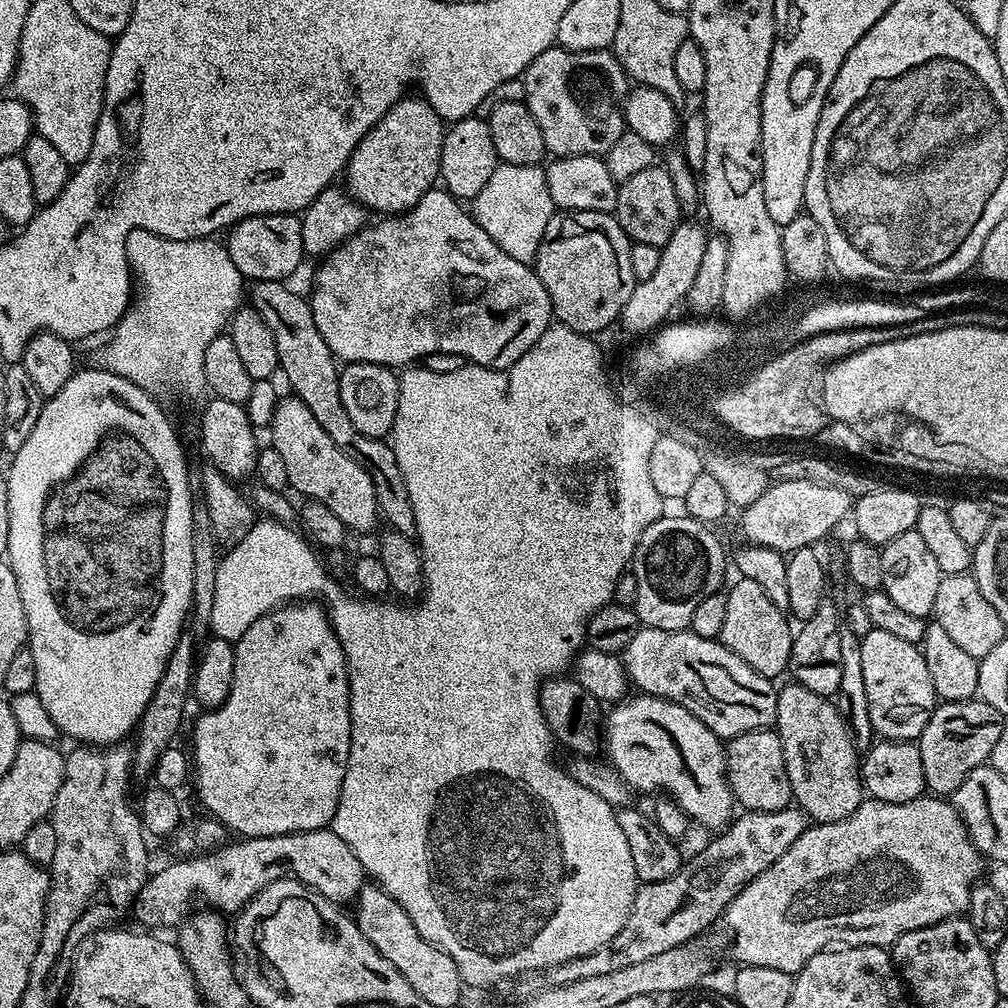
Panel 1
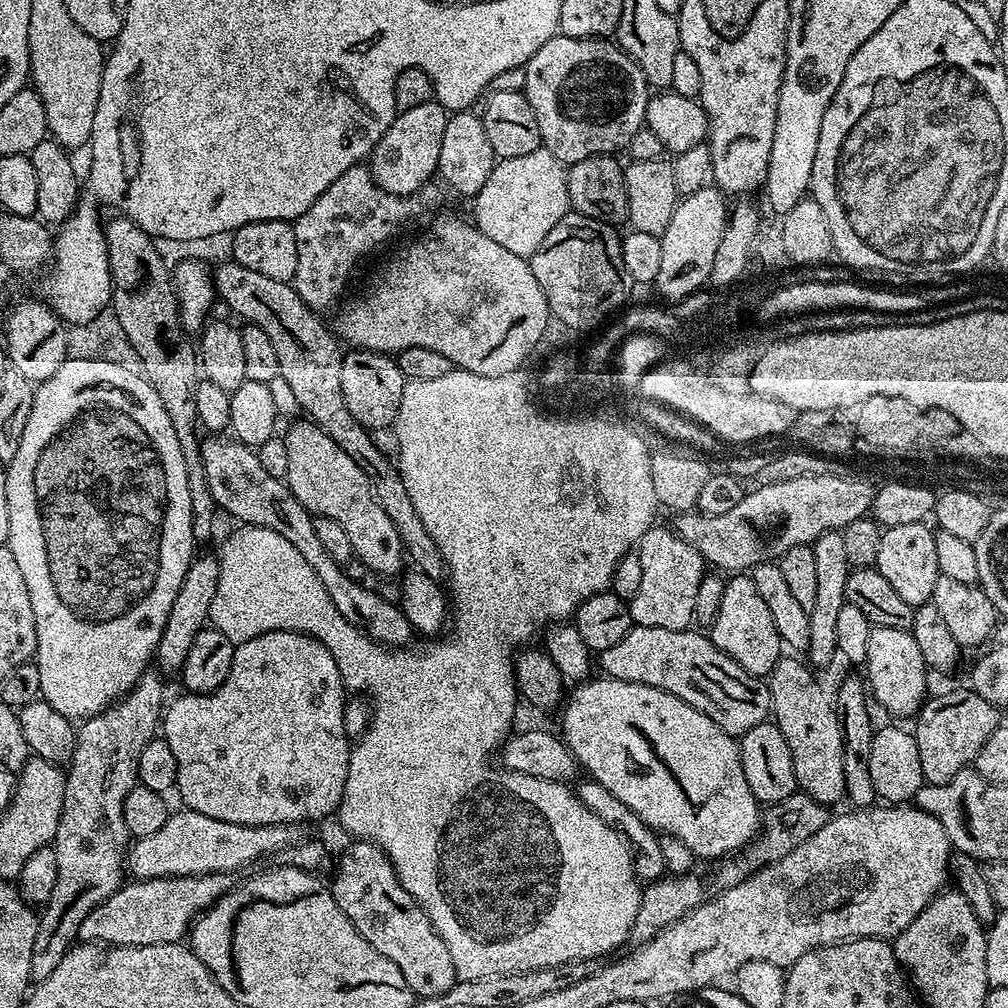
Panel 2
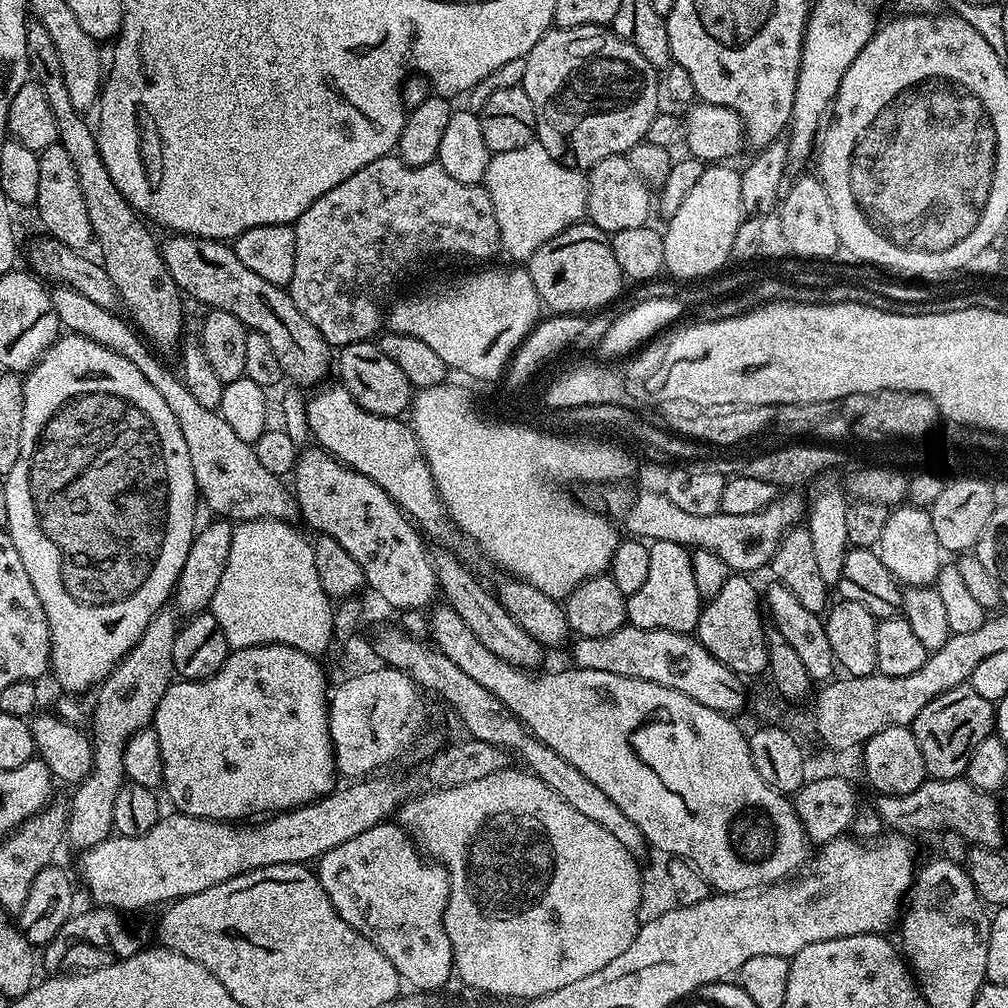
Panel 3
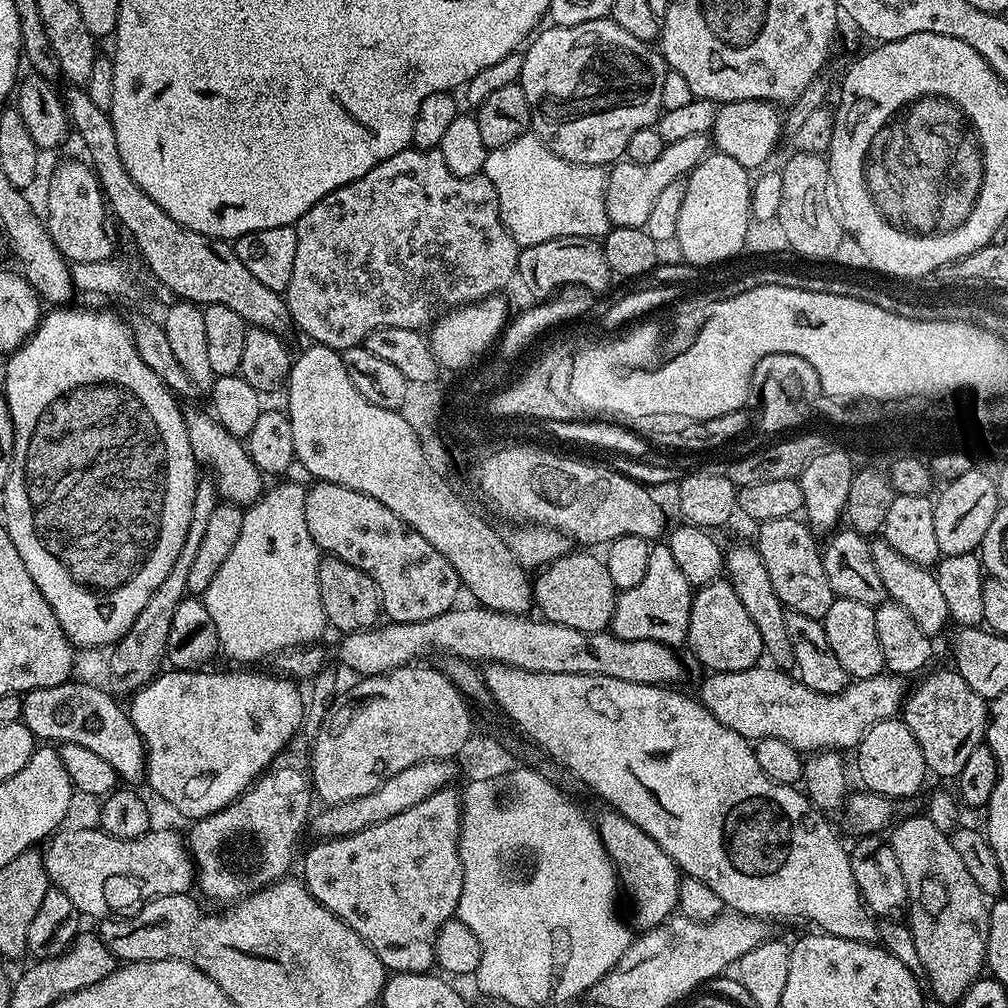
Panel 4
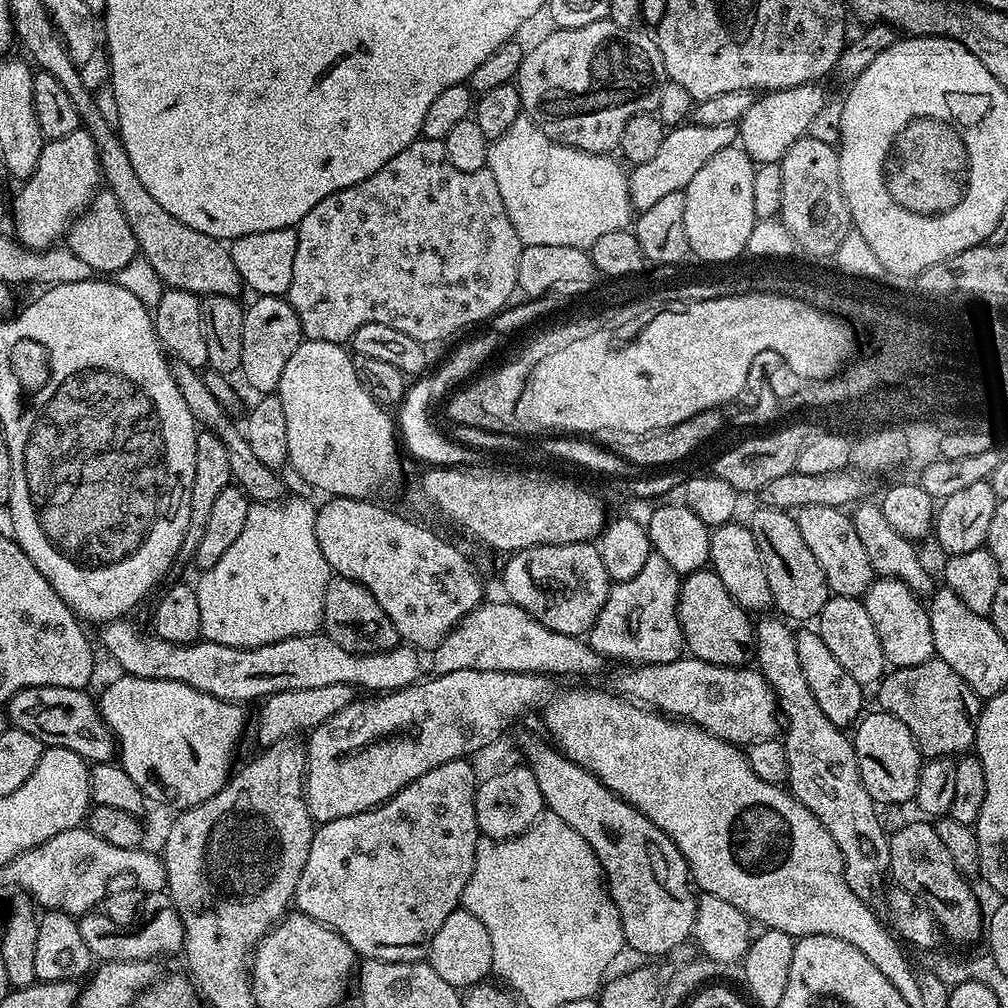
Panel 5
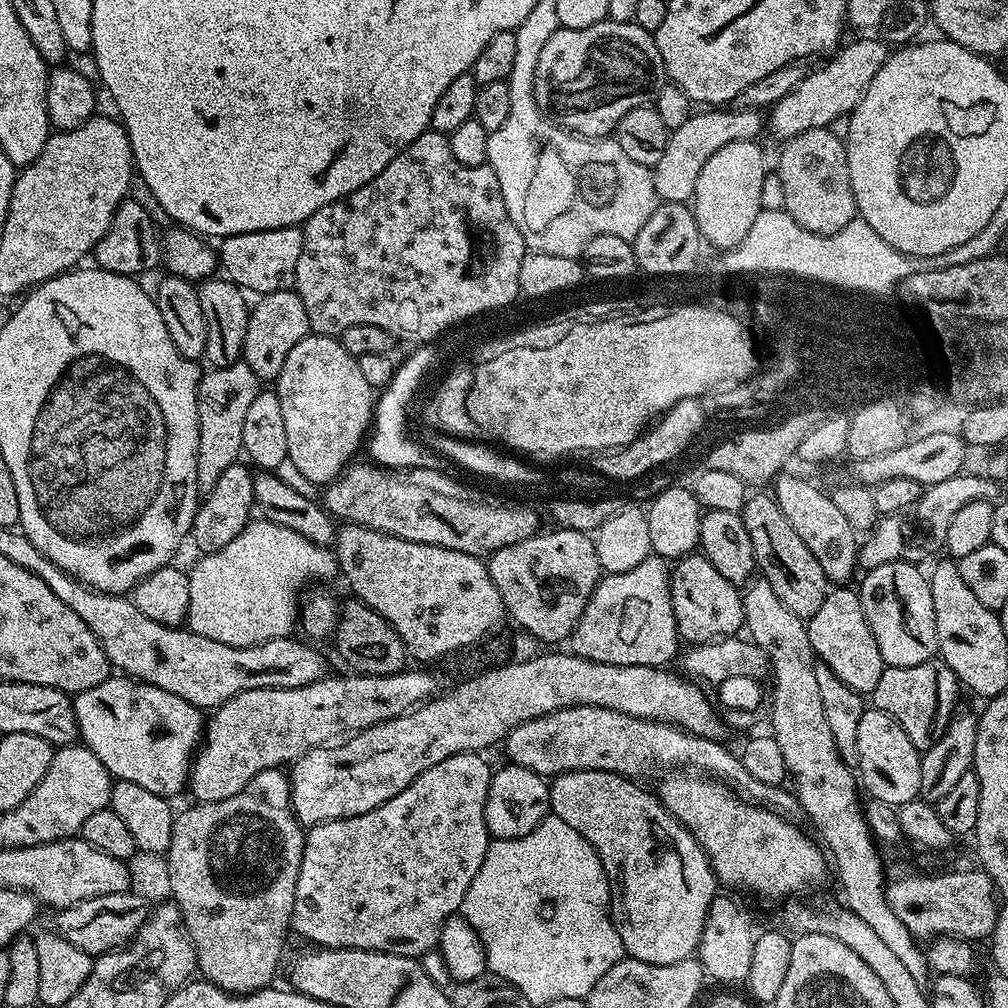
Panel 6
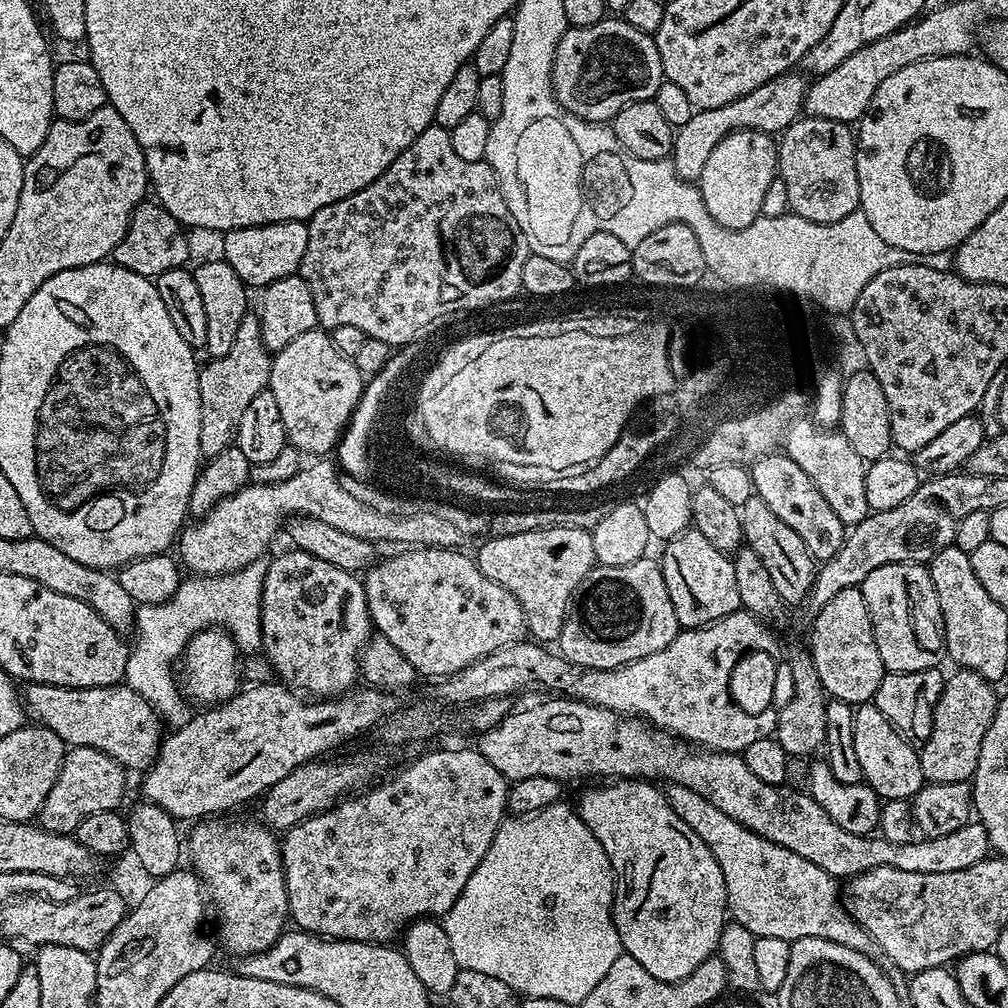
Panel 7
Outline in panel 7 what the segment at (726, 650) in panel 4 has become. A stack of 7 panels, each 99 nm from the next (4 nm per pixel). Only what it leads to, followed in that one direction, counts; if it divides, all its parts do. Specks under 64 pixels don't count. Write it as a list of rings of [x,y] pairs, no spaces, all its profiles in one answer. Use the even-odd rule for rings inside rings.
[[[695,530],[683,532],[680,536],[667,541],[663,545],[664,553],[658,556],[662,578],[666,578],[666,590],[670,590],[670,602],[674,602],[674,614],[678,618],[681,629],[705,628],[707,624],[718,622],[730,614],[741,611],[738,581],[734,578],[732,556],[718,550],[702,533]]]

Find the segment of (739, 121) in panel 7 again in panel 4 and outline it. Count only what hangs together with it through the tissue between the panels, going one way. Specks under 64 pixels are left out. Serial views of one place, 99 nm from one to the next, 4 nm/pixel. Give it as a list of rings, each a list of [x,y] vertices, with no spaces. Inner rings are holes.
[[[690,134],[690,138],[682,138],[679,142],[665,144],[660,157],[654,162],[639,164],[627,158],[611,165],[606,172],[604,186],[604,205],[608,215],[608,223],[614,228],[642,228],[646,218],[650,218],[650,210],[654,201],[662,194],[670,182],[685,179],[710,152],[710,140],[705,134]]]

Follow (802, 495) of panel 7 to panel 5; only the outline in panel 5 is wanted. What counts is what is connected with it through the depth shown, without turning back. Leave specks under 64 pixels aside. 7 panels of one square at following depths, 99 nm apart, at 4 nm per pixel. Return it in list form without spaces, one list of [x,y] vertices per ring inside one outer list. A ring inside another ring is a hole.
[[[806,506],[795,509],[794,515],[806,546],[810,546],[814,558],[818,558],[818,566],[822,566],[822,574],[826,574],[829,593],[857,598],[865,596],[872,585],[874,573],[870,558],[866,558],[866,549],[854,530],[851,515],[845,509],[834,506]]]

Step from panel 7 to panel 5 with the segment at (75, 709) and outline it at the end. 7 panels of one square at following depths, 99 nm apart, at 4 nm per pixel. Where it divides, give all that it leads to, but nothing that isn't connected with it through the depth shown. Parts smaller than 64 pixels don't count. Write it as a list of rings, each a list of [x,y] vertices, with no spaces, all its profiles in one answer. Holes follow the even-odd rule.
[[[127,674],[117,675],[117,680],[112,680],[104,688],[104,693],[98,696],[98,707],[100,709],[100,717],[106,722],[106,726],[112,731],[112,737],[116,739],[116,747],[118,749],[118,763],[120,767],[126,770],[126,774],[130,774],[130,778],[134,778],[134,783],[138,785],[138,790],[144,792],[145,797],[149,801],[157,800],[160,804],[169,804],[173,810],[183,810],[198,806],[199,803],[206,802],[208,798],[214,797],[224,785],[228,783],[232,768],[232,751],[236,748],[236,739],[240,736],[240,731],[244,728],[244,712],[239,703],[230,700],[219,700],[210,694],[206,694],[202,690],[194,690],[194,686],[186,686],[186,682],[174,682],[173,680],[147,680],[146,678],[138,678],[137,676],[129,676]]]

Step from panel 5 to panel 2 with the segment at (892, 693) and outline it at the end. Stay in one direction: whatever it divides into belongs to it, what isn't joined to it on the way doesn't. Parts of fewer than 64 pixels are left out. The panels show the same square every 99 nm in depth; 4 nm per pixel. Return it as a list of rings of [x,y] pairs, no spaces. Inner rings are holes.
[[[971,690],[948,692],[931,700],[932,697],[915,717],[914,735],[925,781],[928,784],[944,784],[963,768],[969,767],[975,761],[978,750],[982,750],[982,742],[990,738],[993,730],[1001,727],[1001,709]]]

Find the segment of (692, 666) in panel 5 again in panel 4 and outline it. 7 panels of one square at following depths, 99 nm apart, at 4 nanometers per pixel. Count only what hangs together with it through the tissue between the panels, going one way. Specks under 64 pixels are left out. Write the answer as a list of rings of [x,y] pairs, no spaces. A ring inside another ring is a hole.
[[[764,667],[705,675],[698,699],[722,726],[730,726],[734,734],[742,734],[749,742],[782,738],[782,742],[790,742],[802,754],[855,749],[870,726],[891,720],[901,711],[906,695],[905,677],[895,674],[852,680],[838,694],[818,694],[818,690],[810,690],[791,671]]]

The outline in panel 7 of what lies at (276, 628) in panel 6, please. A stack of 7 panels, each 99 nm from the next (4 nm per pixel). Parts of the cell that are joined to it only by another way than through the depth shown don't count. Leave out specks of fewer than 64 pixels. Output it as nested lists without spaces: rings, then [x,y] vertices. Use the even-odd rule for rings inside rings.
[[[259,559],[253,562],[253,564],[248,564],[242,570],[238,570],[237,572],[228,572],[224,576],[198,576],[195,574],[189,575],[187,578],[181,579],[180,585],[178,586],[178,590],[175,594],[169,598],[166,602],[162,602],[161,604],[142,604],[137,607],[136,610],[136,622],[134,625],[134,637],[136,636],[136,644],[134,640],[134,645],[131,647],[131,650],[128,653],[128,674],[126,677],[126,683],[128,687],[133,688],[138,694],[142,694],[142,698],[146,698],[146,702],[150,702],[152,704],[152,709],[155,710],[156,715],[160,717],[161,721],[165,725],[169,724],[169,729],[175,730],[177,728],[181,728],[182,726],[186,726],[186,722],[190,722],[194,715],[193,709],[188,709],[189,701],[187,699],[184,700],[158,700],[159,696],[163,694],[164,691],[168,688],[168,667],[171,666],[172,663],[177,663],[178,657],[181,653],[184,652],[187,644],[190,642],[195,635],[198,635],[200,631],[206,631],[210,628],[223,629],[232,637],[234,643],[236,643],[237,647],[240,650],[246,650],[246,648],[256,648],[259,649],[261,645],[264,643],[264,638],[262,636],[262,626],[260,625],[260,607],[262,606],[262,592],[264,590],[264,576],[268,573],[268,564],[265,563],[263,559]]]

